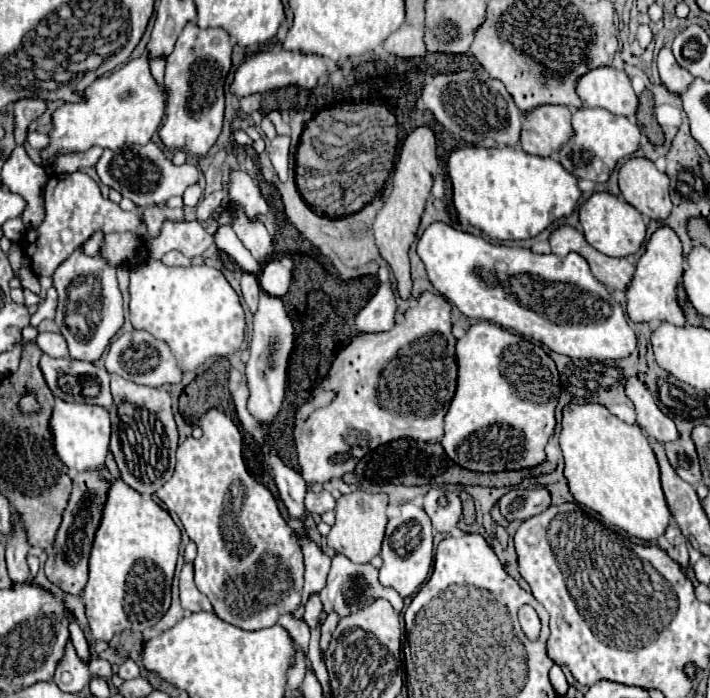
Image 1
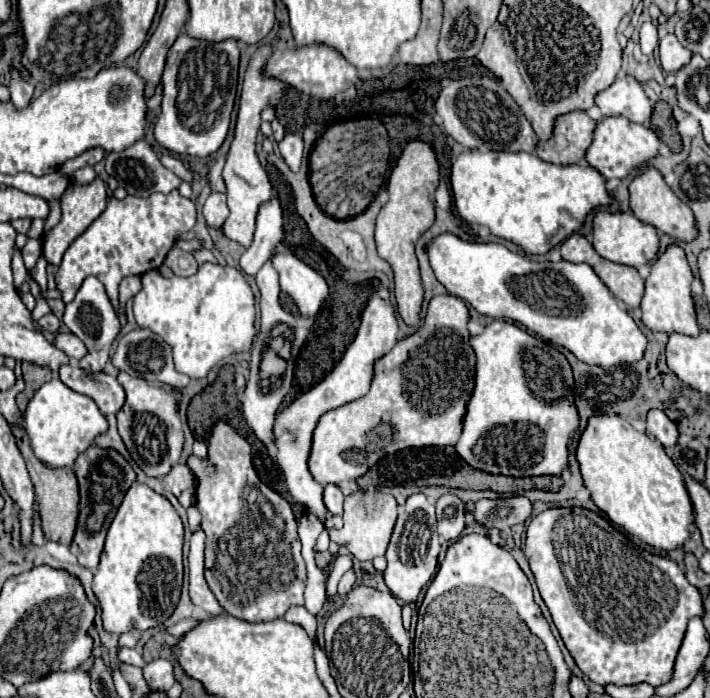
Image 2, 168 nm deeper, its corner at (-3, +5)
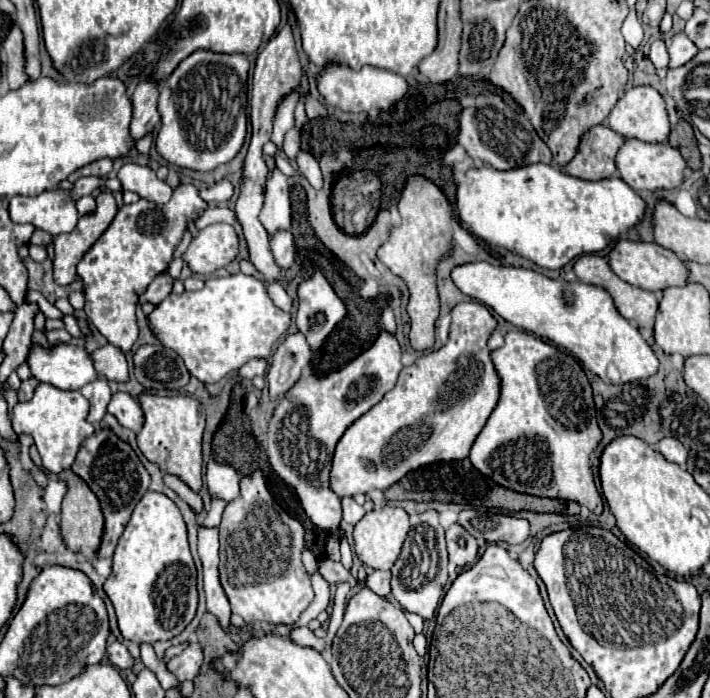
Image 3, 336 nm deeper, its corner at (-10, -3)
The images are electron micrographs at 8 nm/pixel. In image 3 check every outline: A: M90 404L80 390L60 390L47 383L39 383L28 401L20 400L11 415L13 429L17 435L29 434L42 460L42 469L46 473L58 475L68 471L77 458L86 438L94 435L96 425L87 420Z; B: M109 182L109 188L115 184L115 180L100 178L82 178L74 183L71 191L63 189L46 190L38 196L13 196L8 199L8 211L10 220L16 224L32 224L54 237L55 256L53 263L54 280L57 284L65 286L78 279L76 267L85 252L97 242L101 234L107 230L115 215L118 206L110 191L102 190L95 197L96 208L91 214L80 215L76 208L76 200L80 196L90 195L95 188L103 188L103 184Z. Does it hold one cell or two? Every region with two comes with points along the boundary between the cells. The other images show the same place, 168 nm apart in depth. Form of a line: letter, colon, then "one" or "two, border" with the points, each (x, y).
A: one
B: two, border (80, 215), (76, 224), (69, 232), (58, 233), (54, 237)

